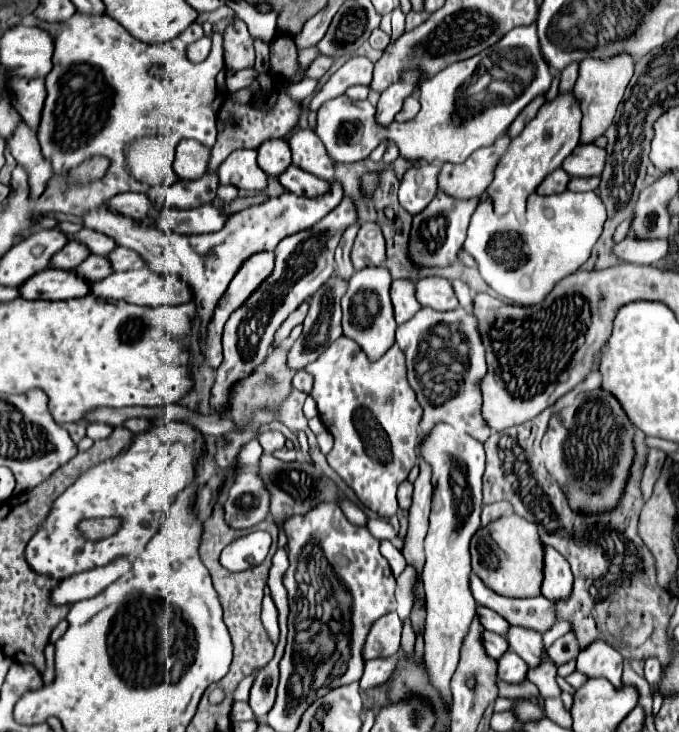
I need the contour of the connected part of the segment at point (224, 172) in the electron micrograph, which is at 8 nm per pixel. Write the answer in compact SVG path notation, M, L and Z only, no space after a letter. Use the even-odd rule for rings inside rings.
M235 150L217 168L221 184L237 186L239 190L257 190L267 188L267 174L257 164L257 150Z

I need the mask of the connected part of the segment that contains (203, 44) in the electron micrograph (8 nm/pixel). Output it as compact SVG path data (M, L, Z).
M203 22L201 26L203 26L203 30L205 30L205 36L203 36L199 42L195 42L195 44L189 46L189 56L191 56L191 60L205 60L207 54L209 54L209 50L211 50L213 26L211 26L209 22Z

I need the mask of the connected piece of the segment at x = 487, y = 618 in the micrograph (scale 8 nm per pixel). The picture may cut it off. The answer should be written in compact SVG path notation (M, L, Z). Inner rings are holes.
M479 606L479 608L477 608L477 614L479 614L479 618L483 620L483 628L485 628L485 630L491 630L491 632L495 632L495 634L507 636L509 624L505 622L505 618L503 618L503 616L499 616L499 614L495 614L493 610L483 608L483 606Z

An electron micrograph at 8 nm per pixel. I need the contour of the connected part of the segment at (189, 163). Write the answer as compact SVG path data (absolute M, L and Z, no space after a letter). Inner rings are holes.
M181 140L175 156L175 172L181 180L197 180L207 172L207 162L211 158L211 146L197 140Z

